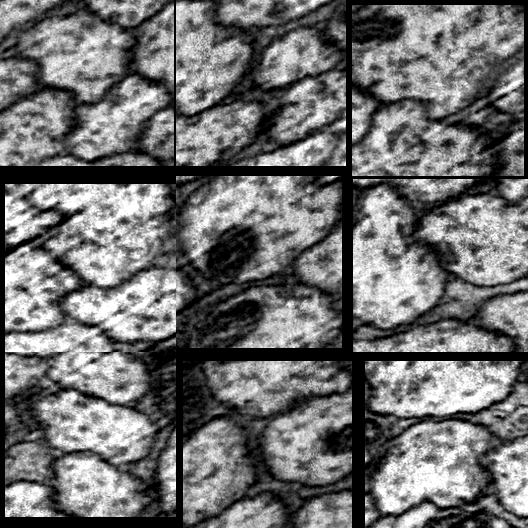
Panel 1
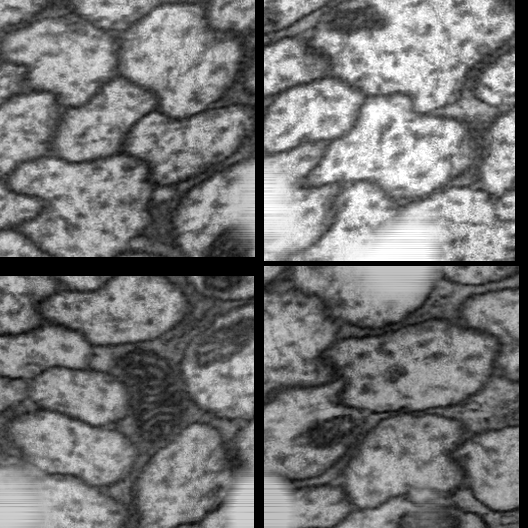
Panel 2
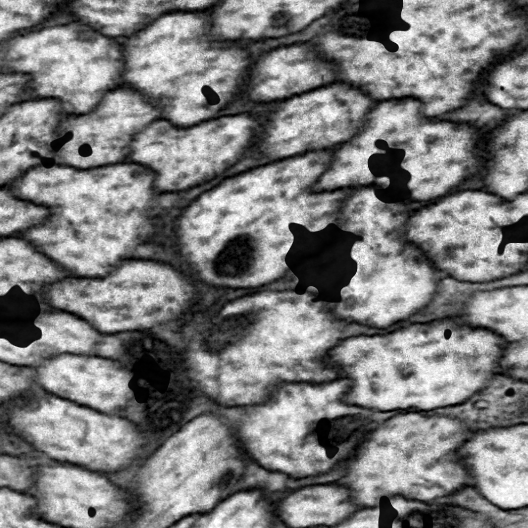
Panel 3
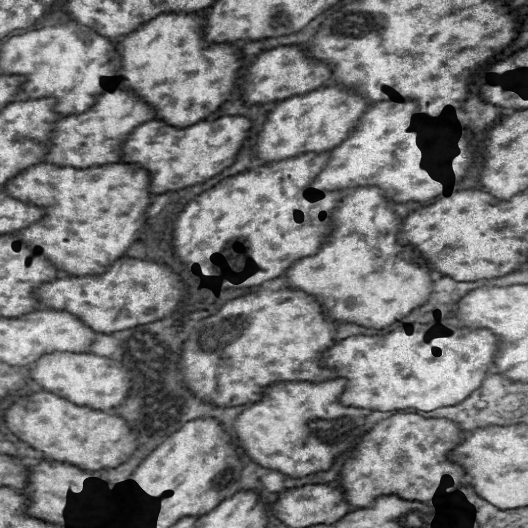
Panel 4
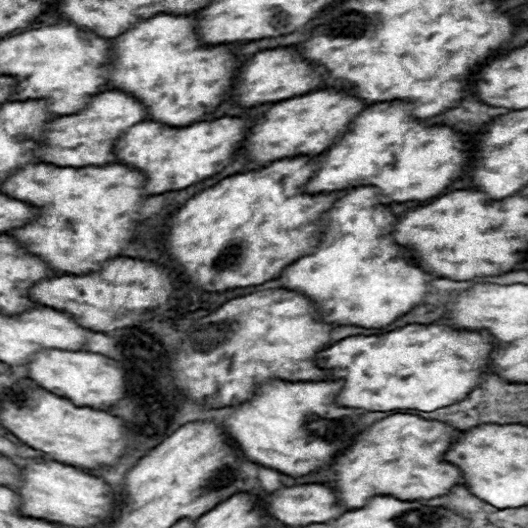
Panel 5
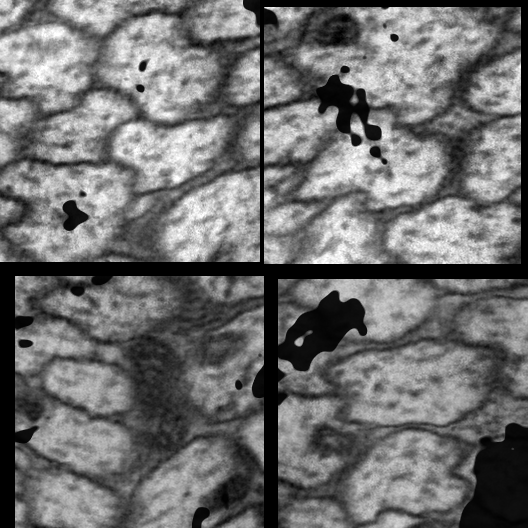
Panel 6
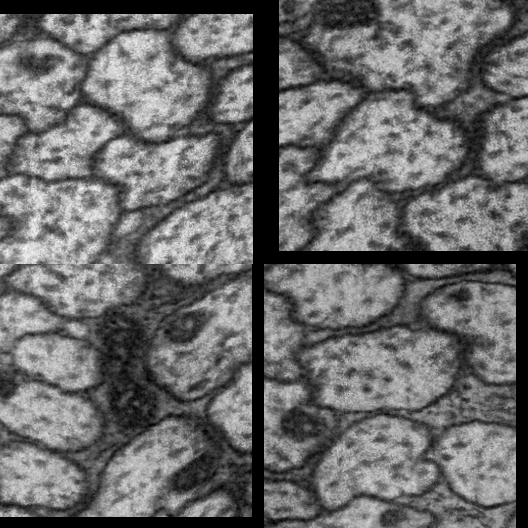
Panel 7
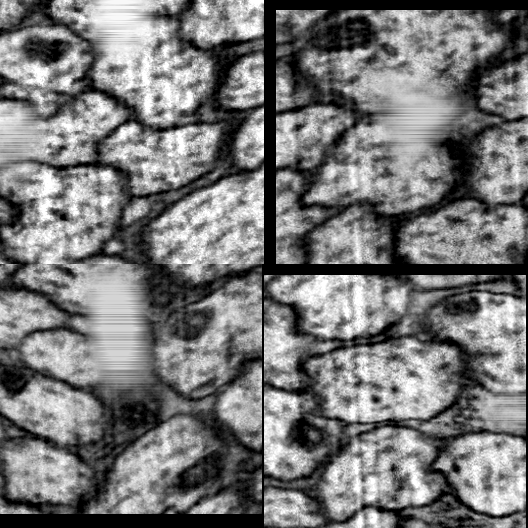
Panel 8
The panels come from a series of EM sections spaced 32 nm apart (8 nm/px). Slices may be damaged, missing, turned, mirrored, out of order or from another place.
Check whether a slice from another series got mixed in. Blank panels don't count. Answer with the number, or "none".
none

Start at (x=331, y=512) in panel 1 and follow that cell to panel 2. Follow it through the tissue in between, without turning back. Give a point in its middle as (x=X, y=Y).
(x=310, y=509)

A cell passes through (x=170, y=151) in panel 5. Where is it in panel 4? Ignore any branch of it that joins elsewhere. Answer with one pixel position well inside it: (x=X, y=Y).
(x=178, y=158)

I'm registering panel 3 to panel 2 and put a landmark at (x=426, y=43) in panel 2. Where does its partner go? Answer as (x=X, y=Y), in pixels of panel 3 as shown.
(x=440, y=47)

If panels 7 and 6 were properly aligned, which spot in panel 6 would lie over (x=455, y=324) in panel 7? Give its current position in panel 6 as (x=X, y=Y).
(x=480, y=339)

